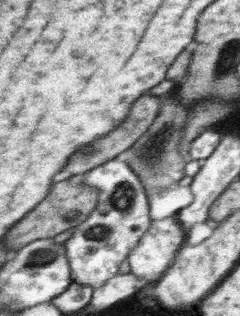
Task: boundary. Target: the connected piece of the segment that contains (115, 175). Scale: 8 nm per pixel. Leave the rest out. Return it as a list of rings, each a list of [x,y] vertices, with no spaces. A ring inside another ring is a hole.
[[[112,159],[91,168],[84,173],[82,183],[99,192],[97,203],[64,245],[67,246],[74,282],[95,290],[117,273],[118,264],[136,246],[151,220],[145,190],[126,162]]]

